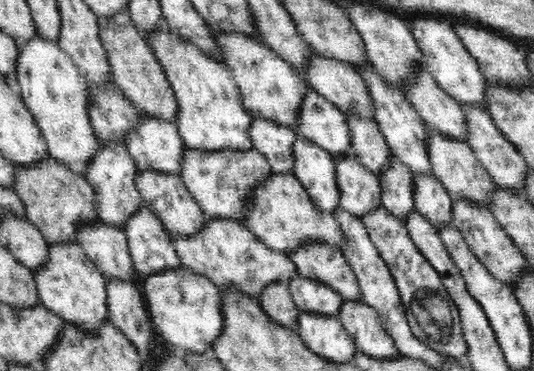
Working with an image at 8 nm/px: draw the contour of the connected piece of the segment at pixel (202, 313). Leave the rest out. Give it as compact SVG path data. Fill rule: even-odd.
M183 266L142 278L138 283L154 329L173 347L195 354L213 346L223 332L223 303L219 288L205 276Z

